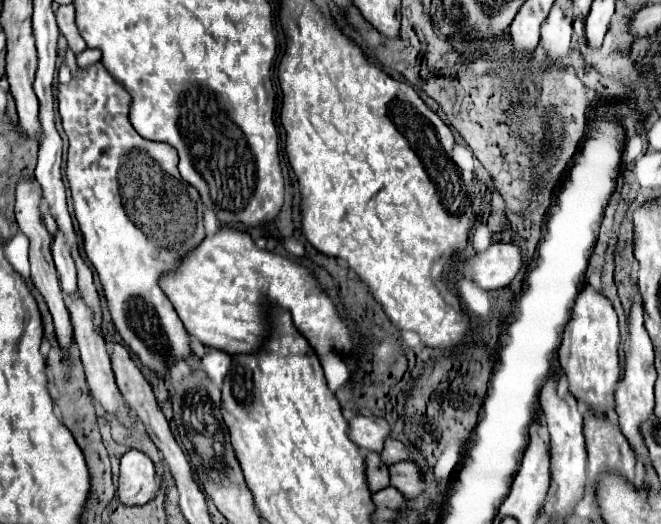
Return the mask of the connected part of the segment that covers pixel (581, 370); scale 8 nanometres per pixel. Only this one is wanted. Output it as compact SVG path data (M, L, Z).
M586 286L574 304L572 320L566 324L562 346L558 350L560 366L568 378L570 394L586 406L588 412L594 416L612 416L616 402L614 402L614 390L620 380L622 368L618 358L618 344L620 344L620 332L618 332L618 316L610 304L610 300L590 286Z

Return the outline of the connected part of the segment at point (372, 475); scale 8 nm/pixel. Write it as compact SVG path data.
M366 454L366 476L368 476L368 488L372 492L378 492L380 488L388 488L390 466L386 466L378 454Z

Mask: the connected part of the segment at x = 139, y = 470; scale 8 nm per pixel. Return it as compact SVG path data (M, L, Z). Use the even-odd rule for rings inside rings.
M130 450L120 460L118 498L126 506L146 504L160 492L156 468L142 450Z

